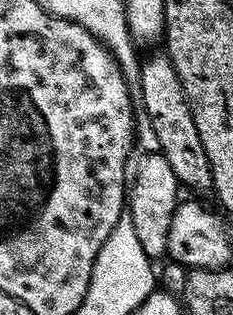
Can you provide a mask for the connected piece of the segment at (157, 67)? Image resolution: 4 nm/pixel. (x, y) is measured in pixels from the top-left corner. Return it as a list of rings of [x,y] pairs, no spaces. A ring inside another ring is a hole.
[[[161,51],[151,54],[140,62],[138,72],[141,90],[144,92],[144,102],[154,120],[158,150],[171,165],[180,186],[193,191],[213,189],[215,185],[213,167],[207,160],[199,133],[196,132],[187,105],[184,104],[183,89],[180,88],[180,82],[176,78],[169,56]]]

